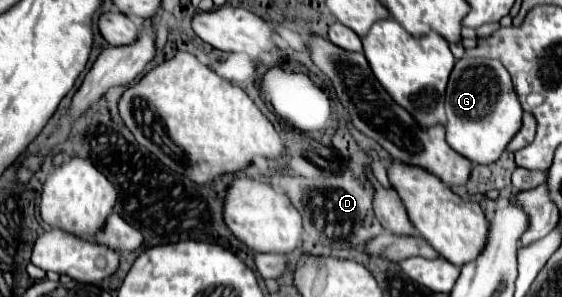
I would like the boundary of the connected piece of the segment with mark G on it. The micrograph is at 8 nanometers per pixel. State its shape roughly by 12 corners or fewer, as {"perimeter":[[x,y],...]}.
{"perimeter":[[456,60],[446,142],[500,158],[522,106],[498,60]]}

